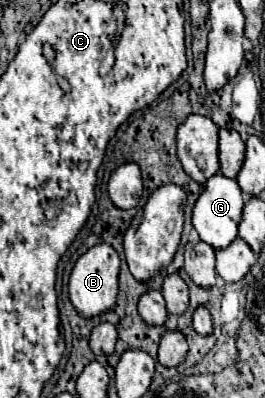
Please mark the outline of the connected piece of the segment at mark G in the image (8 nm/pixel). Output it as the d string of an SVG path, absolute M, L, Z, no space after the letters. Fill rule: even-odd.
M213 175L203 187L205 189L193 209L193 227L199 233L203 243L211 245L213 249L225 249L237 237L237 229L241 223L241 211L245 205L243 193L239 191L239 185L235 183L235 179L227 179L225 175Z

